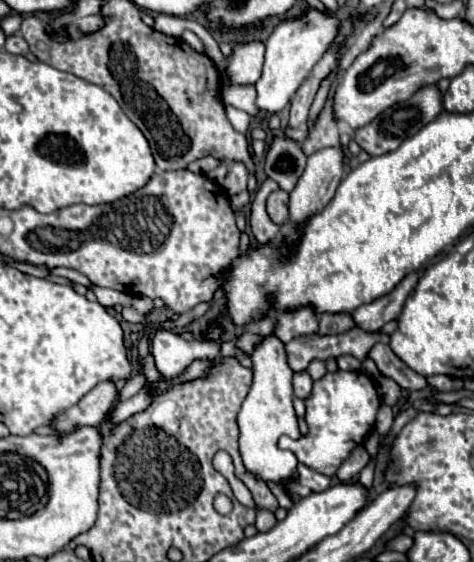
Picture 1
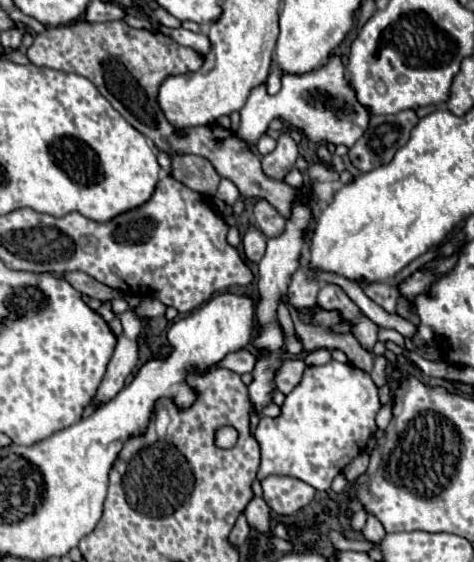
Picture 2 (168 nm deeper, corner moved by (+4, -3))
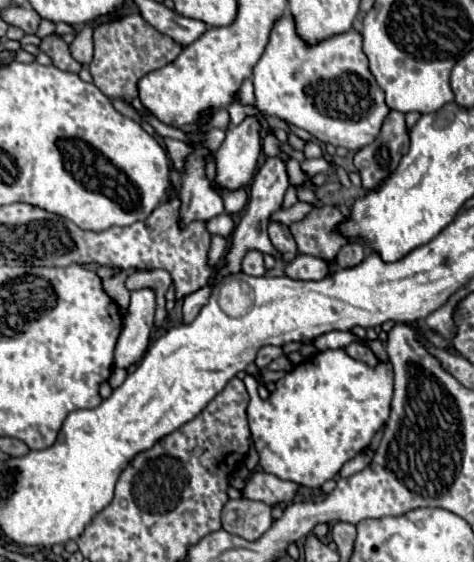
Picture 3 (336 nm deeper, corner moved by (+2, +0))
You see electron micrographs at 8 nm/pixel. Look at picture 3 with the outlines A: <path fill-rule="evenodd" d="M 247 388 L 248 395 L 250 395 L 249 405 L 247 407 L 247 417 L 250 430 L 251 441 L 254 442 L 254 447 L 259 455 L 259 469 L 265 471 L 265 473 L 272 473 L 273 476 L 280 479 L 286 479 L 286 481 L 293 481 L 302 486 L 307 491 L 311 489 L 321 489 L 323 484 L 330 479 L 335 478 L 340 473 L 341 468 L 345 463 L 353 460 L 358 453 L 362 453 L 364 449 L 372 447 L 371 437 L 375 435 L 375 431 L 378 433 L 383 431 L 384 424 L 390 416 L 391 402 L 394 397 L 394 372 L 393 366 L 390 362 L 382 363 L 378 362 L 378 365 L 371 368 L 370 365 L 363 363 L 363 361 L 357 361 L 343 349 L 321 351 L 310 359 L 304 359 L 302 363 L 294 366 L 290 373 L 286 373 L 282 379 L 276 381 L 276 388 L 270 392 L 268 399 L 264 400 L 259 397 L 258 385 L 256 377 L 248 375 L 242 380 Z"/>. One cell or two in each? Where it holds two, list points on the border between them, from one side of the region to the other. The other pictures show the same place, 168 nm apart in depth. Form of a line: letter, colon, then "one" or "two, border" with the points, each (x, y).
A: one

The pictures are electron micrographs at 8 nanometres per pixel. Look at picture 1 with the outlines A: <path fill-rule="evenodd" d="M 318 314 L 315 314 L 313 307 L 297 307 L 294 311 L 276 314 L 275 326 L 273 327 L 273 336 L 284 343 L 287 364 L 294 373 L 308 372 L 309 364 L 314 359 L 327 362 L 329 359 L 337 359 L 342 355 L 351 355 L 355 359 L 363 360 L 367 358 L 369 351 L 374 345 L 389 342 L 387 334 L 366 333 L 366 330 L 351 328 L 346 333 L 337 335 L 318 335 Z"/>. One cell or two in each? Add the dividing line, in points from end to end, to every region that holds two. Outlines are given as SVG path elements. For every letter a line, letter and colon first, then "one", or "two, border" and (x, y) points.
A: two, border (315, 333), (295, 337), (284, 344)

